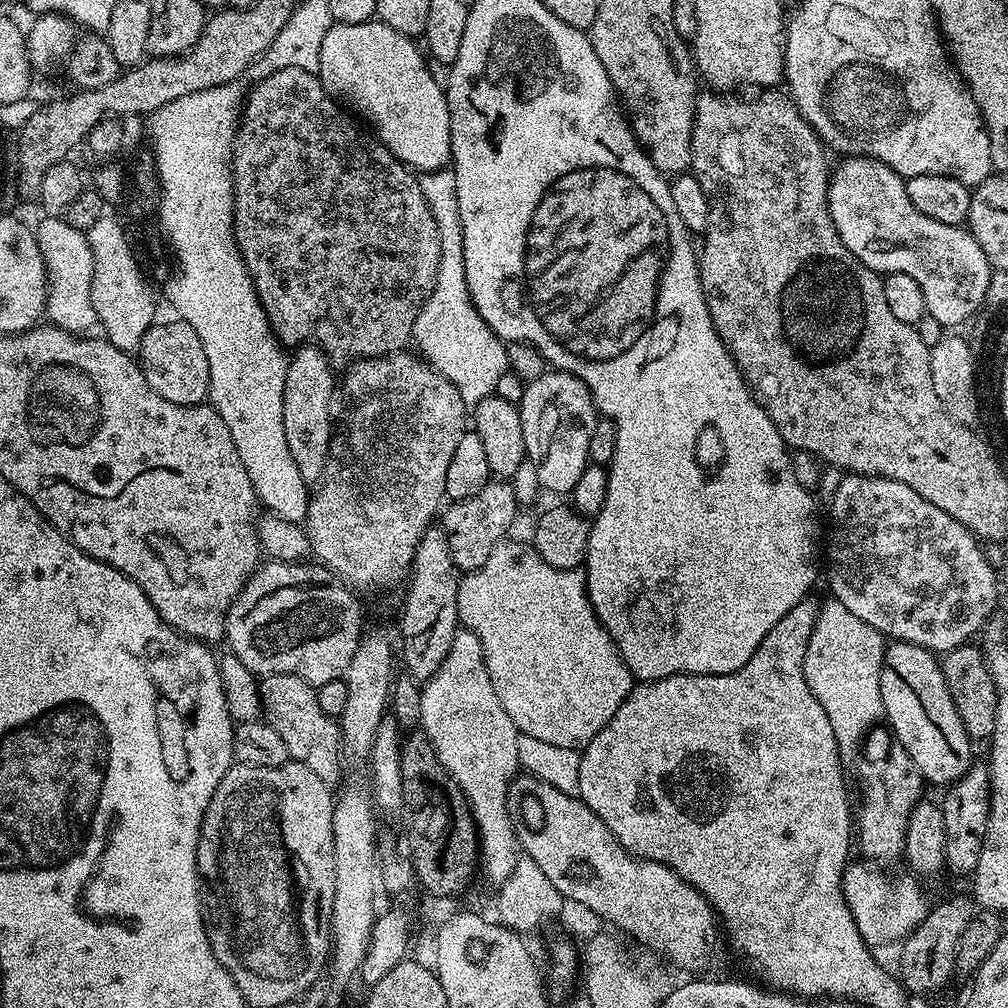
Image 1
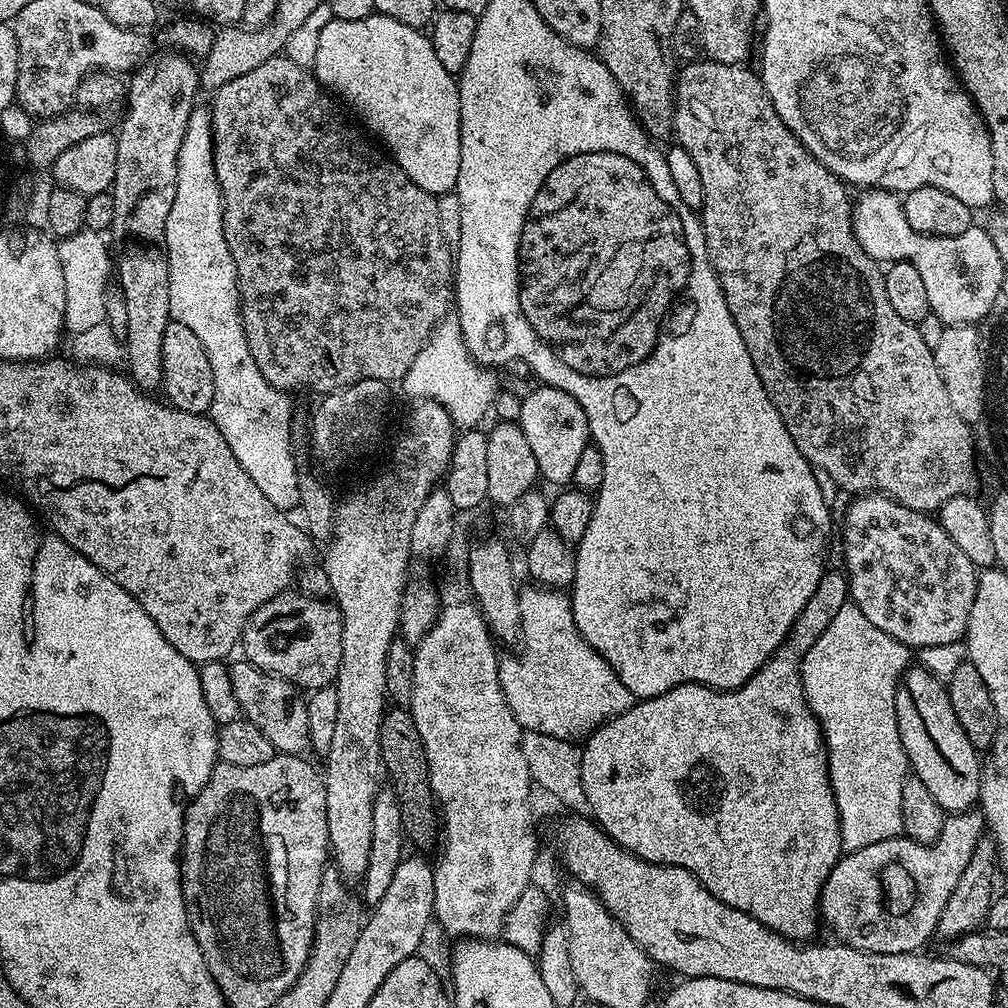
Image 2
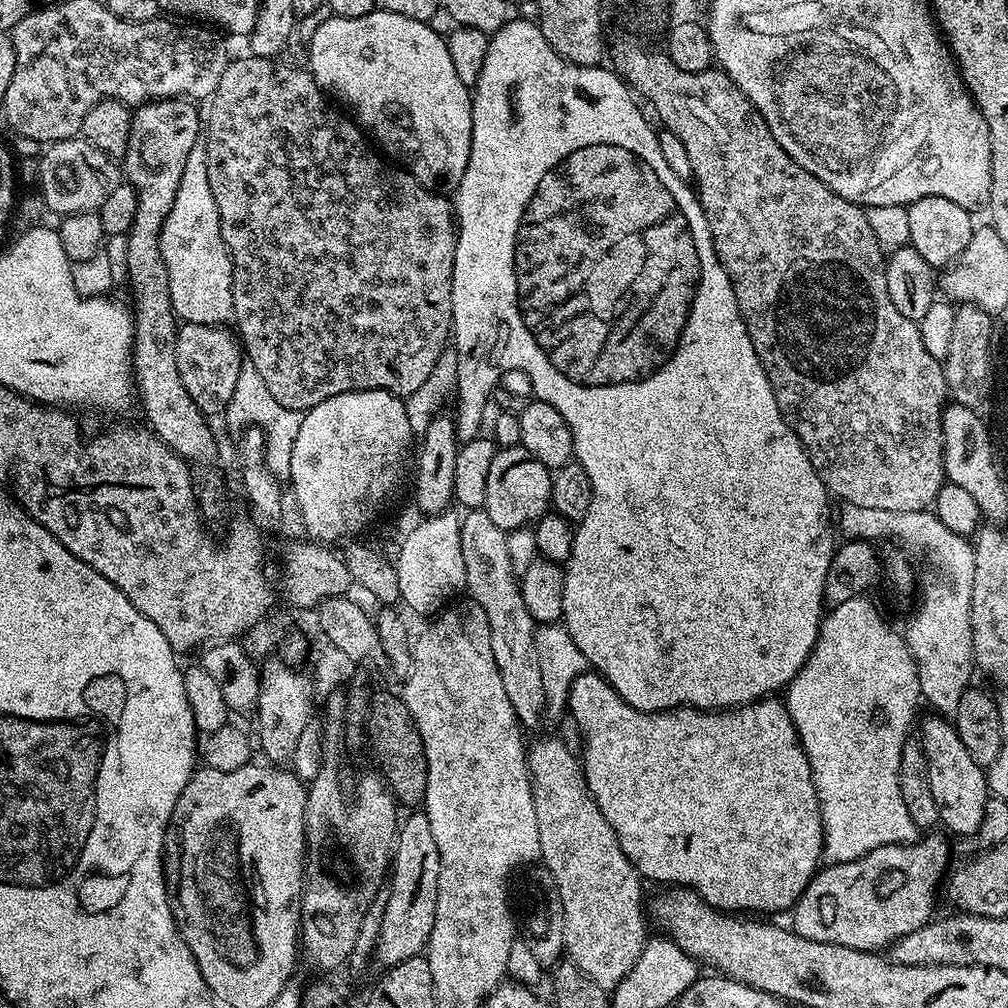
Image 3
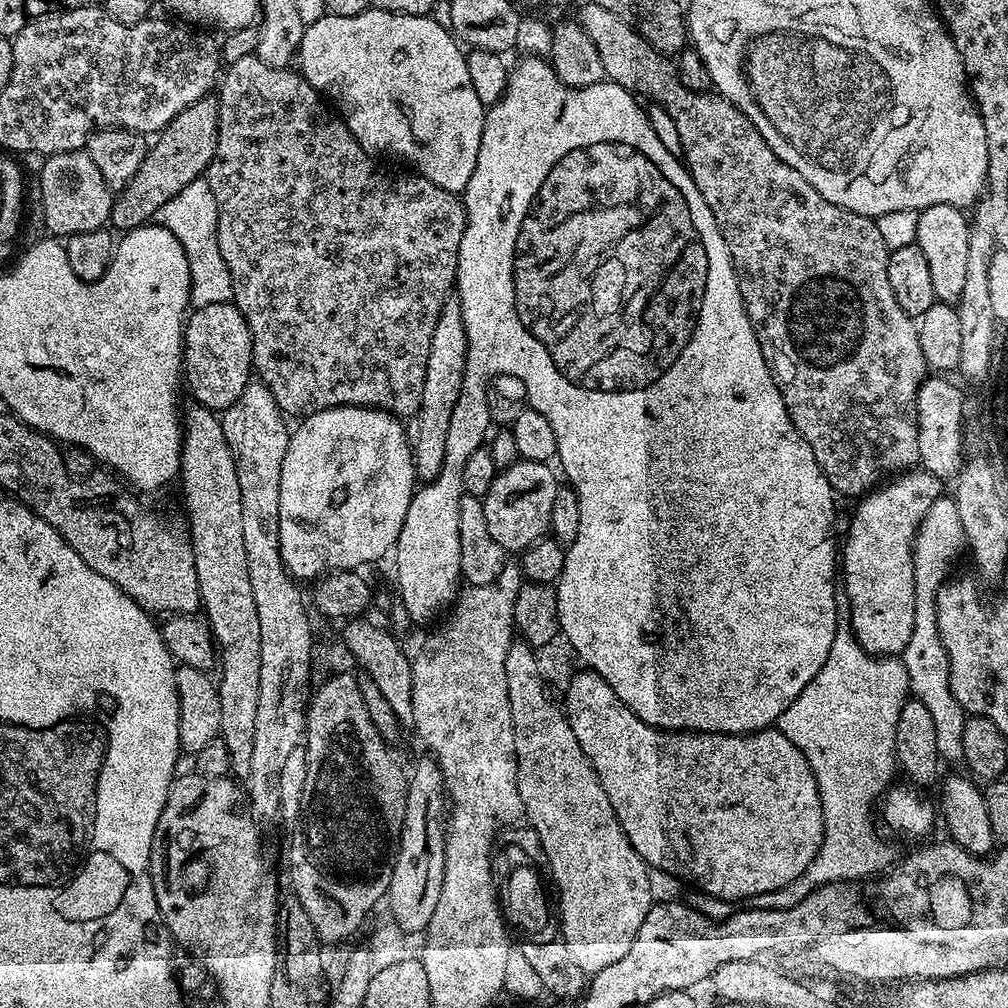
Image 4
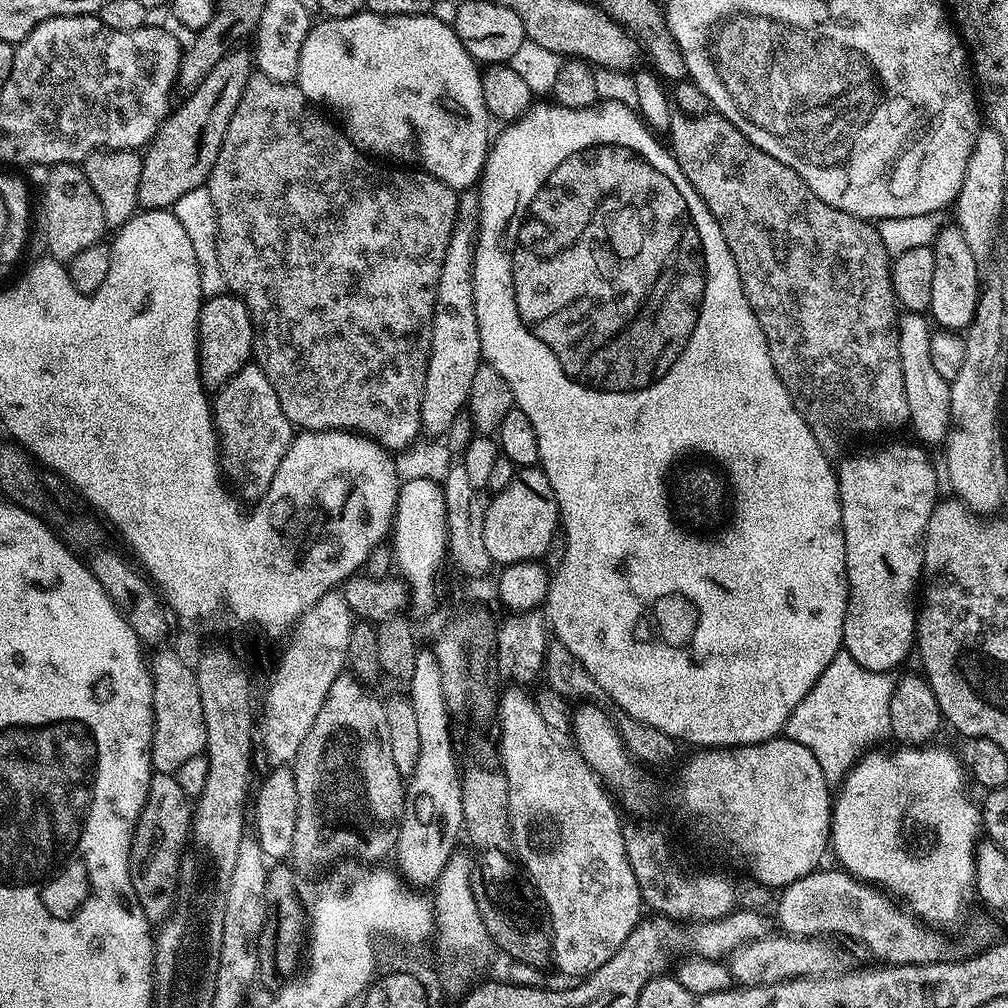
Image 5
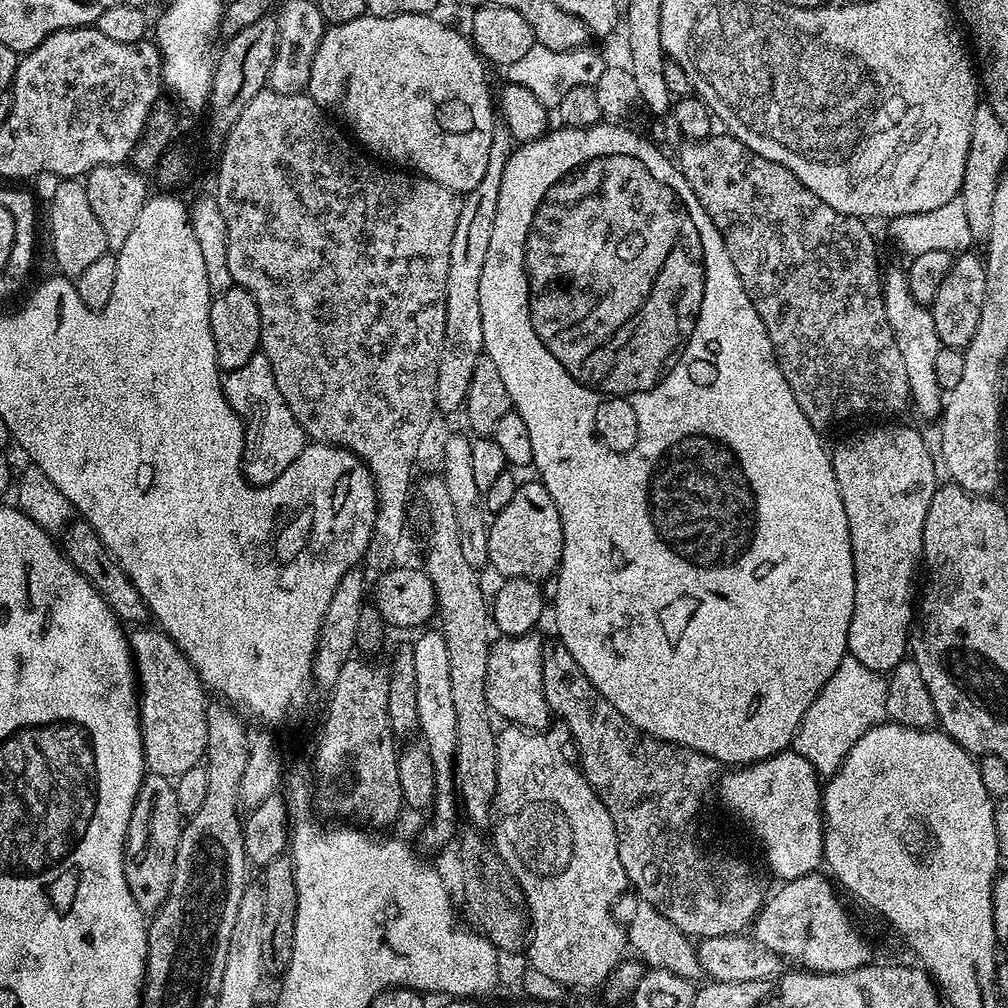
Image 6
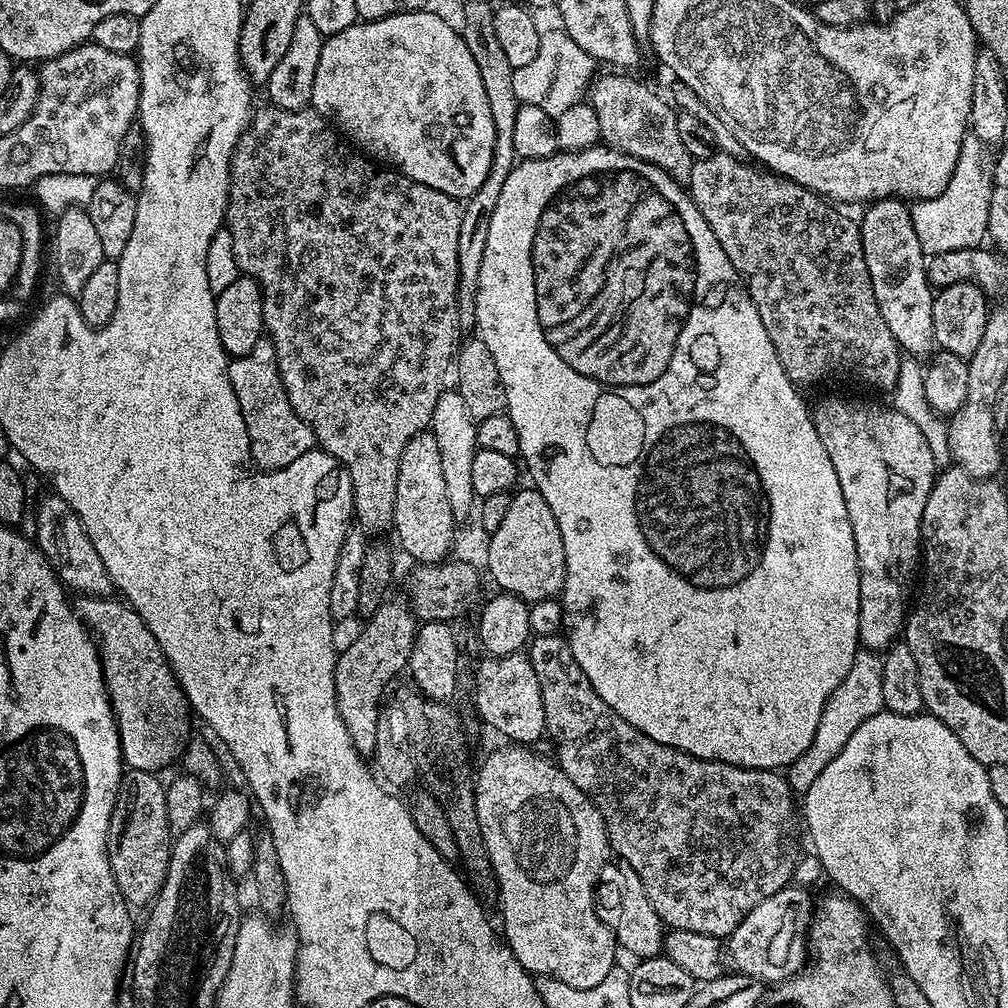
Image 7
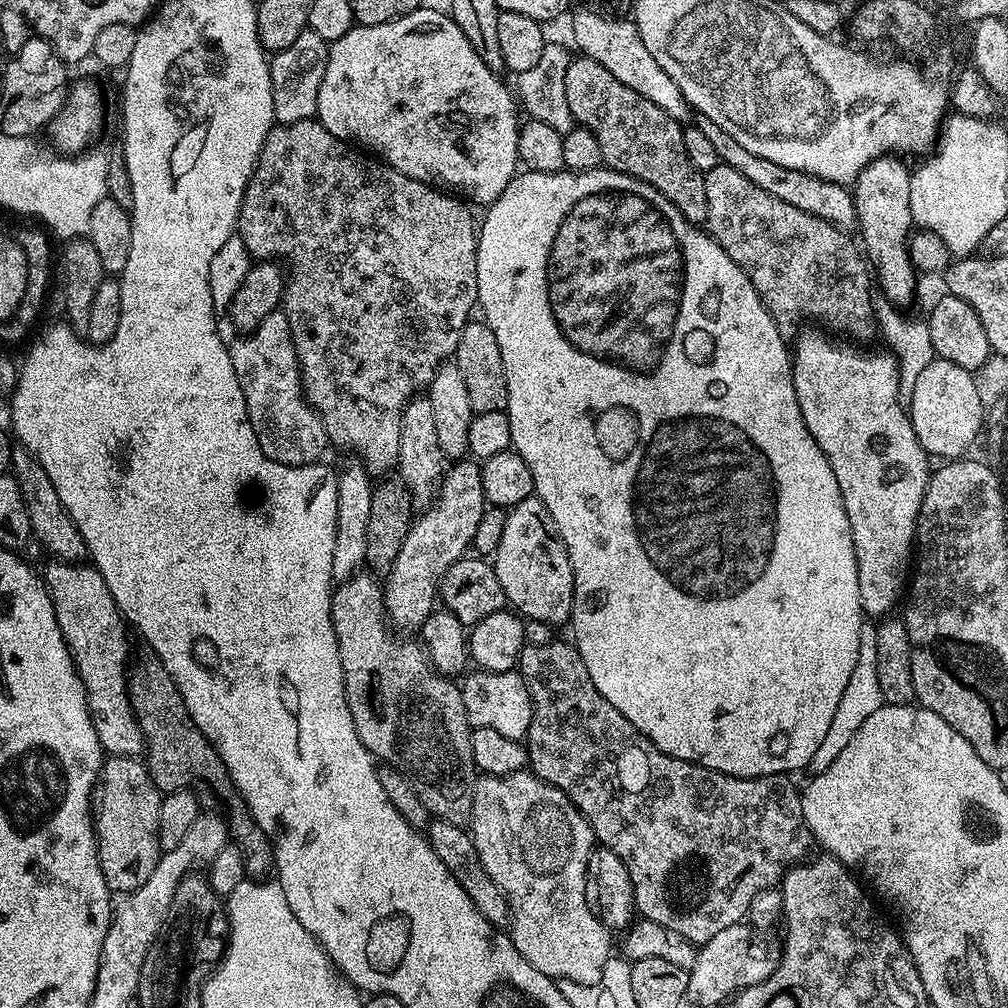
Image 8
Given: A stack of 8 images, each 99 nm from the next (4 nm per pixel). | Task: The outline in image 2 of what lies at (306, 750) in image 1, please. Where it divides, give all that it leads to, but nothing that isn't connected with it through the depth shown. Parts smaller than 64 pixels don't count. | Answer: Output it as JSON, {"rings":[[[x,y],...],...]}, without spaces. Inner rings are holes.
{"rings":[[[240,658],[229,667],[230,682],[234,682],[234,694],[238,698],[243,719],[249,720],[270,742],[280,754],[300,754],[309,747],[308,731],[306,730],[305,697],[298,691],[296,685],[281,676],[271,676],[260,668],[249,664]]]}

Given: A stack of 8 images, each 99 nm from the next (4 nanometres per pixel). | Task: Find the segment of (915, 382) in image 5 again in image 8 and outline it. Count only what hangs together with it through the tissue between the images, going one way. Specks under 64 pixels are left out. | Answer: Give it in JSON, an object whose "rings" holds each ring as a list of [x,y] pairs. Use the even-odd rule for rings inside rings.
{"rings":[[[885,154],[870,161],[850,188],[852,201],[856,203],[859,239],[862,244],[864,239],[866,259],[874,269],[874,280],[879,291],[880,288],[884,291],[892,306],[904,306],[900,304],[911,302],[918,279],[916,268],[912,265],[912,255],[908,253],[910,229],[914,224],[910,210],[910,168],[900,160],[903,159]]]}

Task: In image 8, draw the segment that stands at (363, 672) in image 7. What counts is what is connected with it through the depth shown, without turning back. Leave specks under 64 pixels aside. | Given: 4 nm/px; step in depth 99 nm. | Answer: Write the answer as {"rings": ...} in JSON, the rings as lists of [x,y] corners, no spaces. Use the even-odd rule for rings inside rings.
{"rings":[[[460,458],[453,464],[456,465],[444,473],[436,499],[427,510],[421,511],[424,512],[421,516],[419,513],[413,519],[406,542],[402,542],[402,550],[398,550],[398,558],[394,558],[394,566],[383,581],[384,611],[397,629],[423,629],[426,618],[437,607],[438,589],[444,582],[446,570],[450,570],[454,562],[465,559],[467,552],[464,551],[472,548],[474,530],[478,530],[478,522],[482,522],[486,501],[480,464],[472,458]]]}

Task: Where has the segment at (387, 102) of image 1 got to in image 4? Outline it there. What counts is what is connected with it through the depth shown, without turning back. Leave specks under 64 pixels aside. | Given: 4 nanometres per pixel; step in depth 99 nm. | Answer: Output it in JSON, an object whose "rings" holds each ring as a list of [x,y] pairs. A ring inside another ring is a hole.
{"rings":[[[371,6],[362,14],[354,14],[353,16],[326,14],[322,18],[318,18],[318,22],[309,24],[304,29],[298,53],[298,71],[300,75],[308,79],[310,86],[314,86],[317,92],[325,97],[332,96],[331,103],[337,109],[344,108],[343,119],[354,134],[354,138],[369,154],[376,154],[376,151],[394,151],[396,148],[396,120],[408,120],[409,126],[412,127],[412,145],[409,146],[408,152],[412,155],[413,162],[416,163],[414,165],[415,171],[419,175],[425,176],[430,182],[434,182],[434,186],[442,186],[442,190],[450,190],[460,194],[470,182],[470,174],[474,174],[474,162],[478,162],[478,146],[482,142],[486,105],[478,98],[478,94],[474,91],[474,85],[470,83],[470,74],[466,71],[465,49],[461,47],[455,35],[443,23],[440,25],[438,21],[432,19],[431,15],[403,16],[393,12],[383,12]]]}

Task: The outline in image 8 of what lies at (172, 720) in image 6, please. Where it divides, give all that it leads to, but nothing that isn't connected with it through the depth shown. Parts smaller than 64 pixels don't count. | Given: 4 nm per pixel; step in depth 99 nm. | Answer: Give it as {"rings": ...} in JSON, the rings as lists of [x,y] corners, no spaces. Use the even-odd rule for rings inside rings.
{"rings":[[[57,558],[51,562],[42,571],[44,589],[54,606],[58,630],[62,630],[62,638],[72,651],[76,673],[84,683],[88,713],[96,727],[98,742],[108,756],[139,757],[144,752],[144,741],[126,691],[124,655],[128,652],[129,632],[126,621],[95,566]]]}

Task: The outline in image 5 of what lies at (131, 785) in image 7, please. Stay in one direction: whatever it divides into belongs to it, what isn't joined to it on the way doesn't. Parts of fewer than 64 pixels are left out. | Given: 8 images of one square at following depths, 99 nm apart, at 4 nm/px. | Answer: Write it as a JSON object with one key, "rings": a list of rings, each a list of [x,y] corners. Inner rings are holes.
{"rings":[[[156,772],[150,782],[148,800],[144,804],[142,814],[136,823],[136,831],[132,833],[132,849],[128,859],[130,882],[134,886],[134,894],[150,922],[163,922],[172,915],[178,900],[180,883],[180,862],[190,844],[190,829],[194,815],[193,805],[189,797],[184,795],[182,786],[178,786],[175,775],[170,772]]]}

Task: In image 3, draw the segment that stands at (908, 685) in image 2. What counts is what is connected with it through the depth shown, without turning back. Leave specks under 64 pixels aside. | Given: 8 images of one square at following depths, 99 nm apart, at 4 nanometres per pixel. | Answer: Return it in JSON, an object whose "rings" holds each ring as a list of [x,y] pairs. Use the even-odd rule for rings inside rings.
{"rings":[[[939,714],[929,715],[924,721],[919,721],[918,743],[926,754],[930,790],[934,790],[934,802],[938,802],[940,811],[939,823],[945,824],[956,836],[975,837],[976,831],[982,826],[982,810],[986,810],[986,802],[990,795],[985,769],[980,768],[978,762],[974,762],[974,758],[970,758],[951,719]]]}

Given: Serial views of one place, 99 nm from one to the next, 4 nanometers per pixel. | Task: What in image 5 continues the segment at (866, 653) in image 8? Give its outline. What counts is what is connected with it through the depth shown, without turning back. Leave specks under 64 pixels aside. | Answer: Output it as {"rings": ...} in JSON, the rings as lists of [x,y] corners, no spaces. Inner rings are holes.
{"rings":[[[841,650],[834,662],[822,670],[810,694],[794,706],[783,735],[806,746],[822,766],[829,785],[839,785],[871,749],[868,747],[889,735],[890,694],[895,685],[896,680],[889,673],[866,670],[854,662],[851,651]]]}

